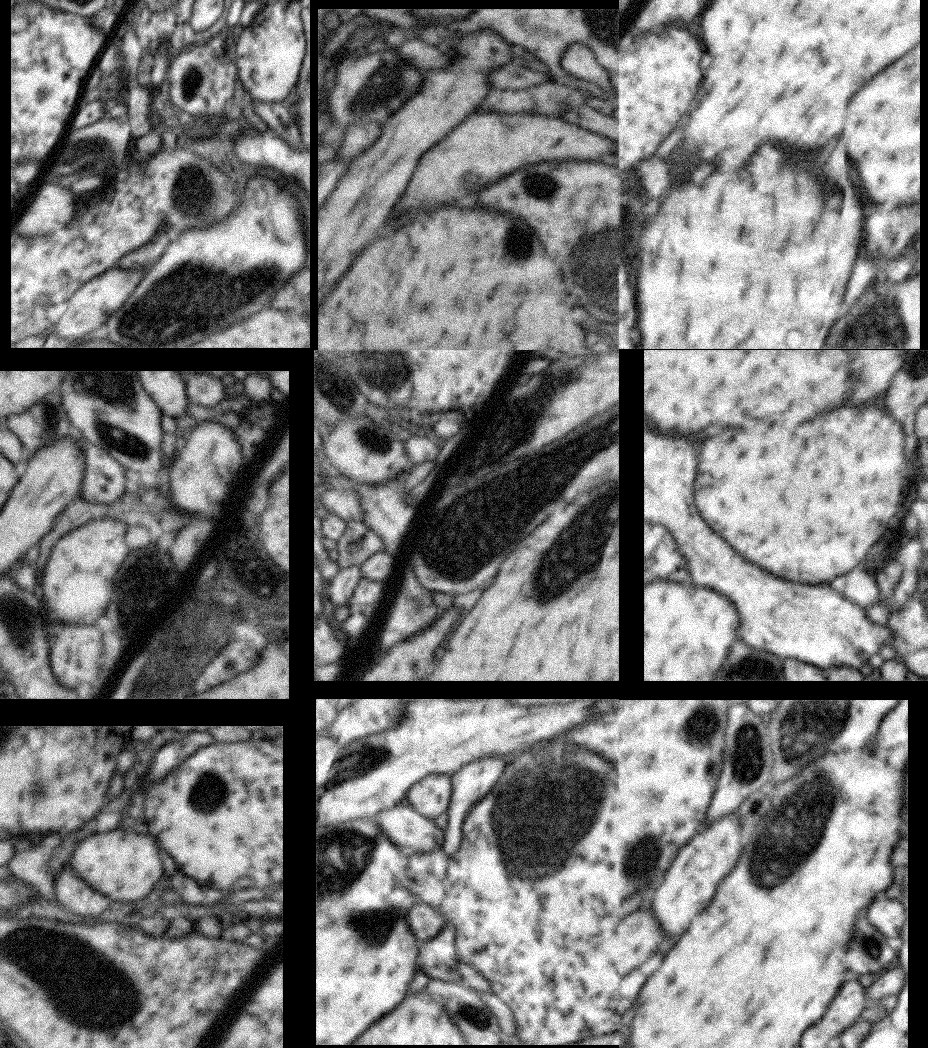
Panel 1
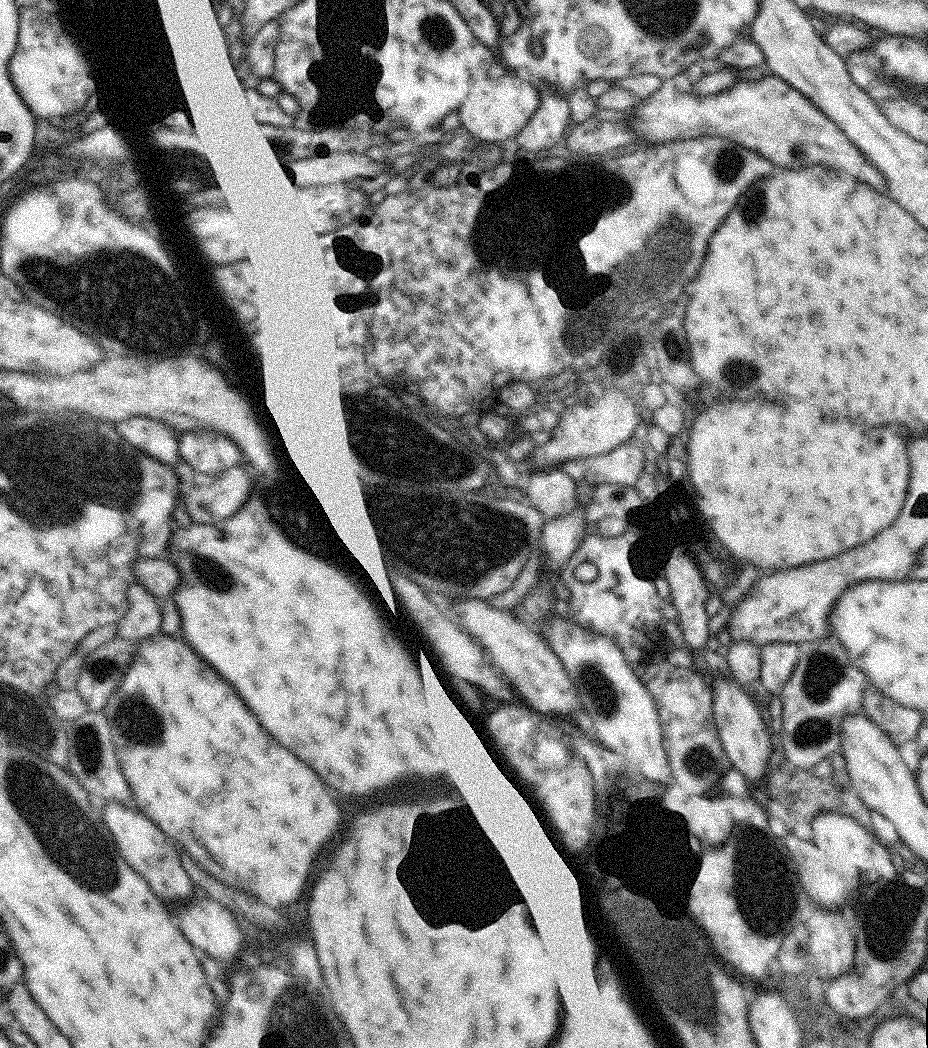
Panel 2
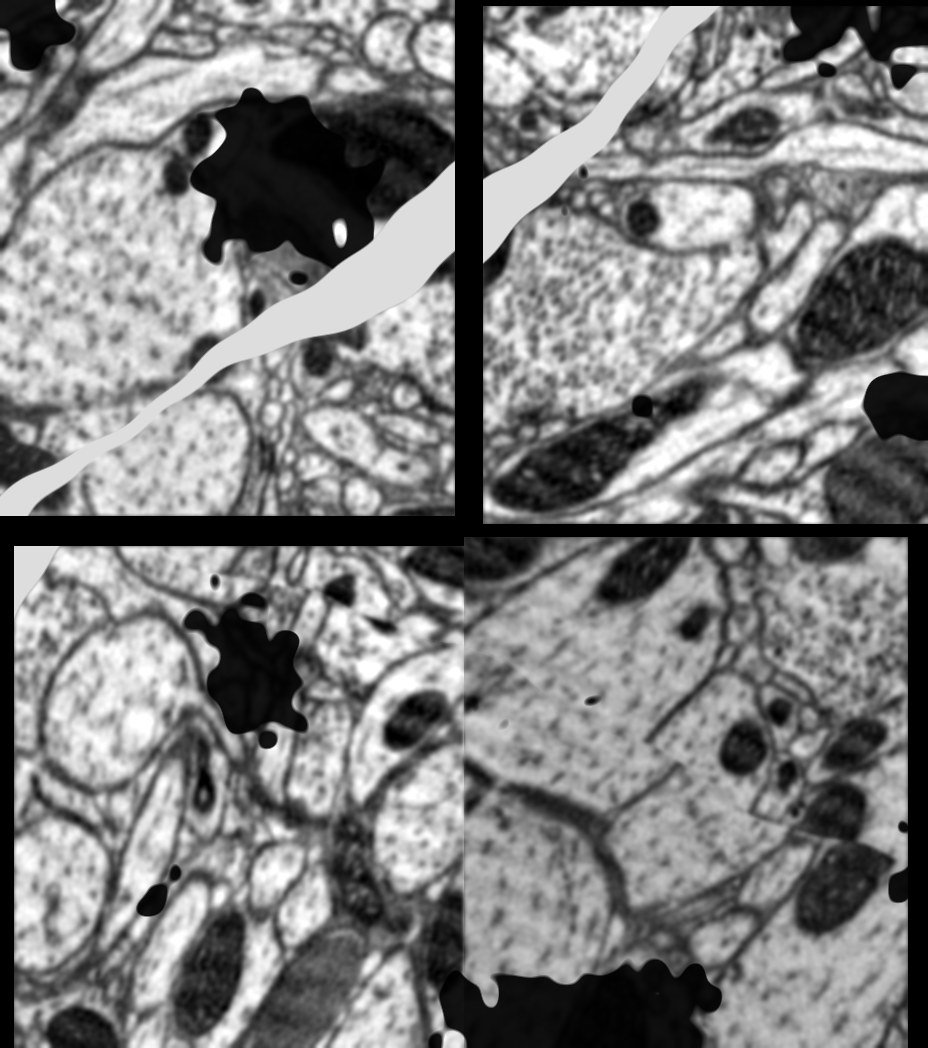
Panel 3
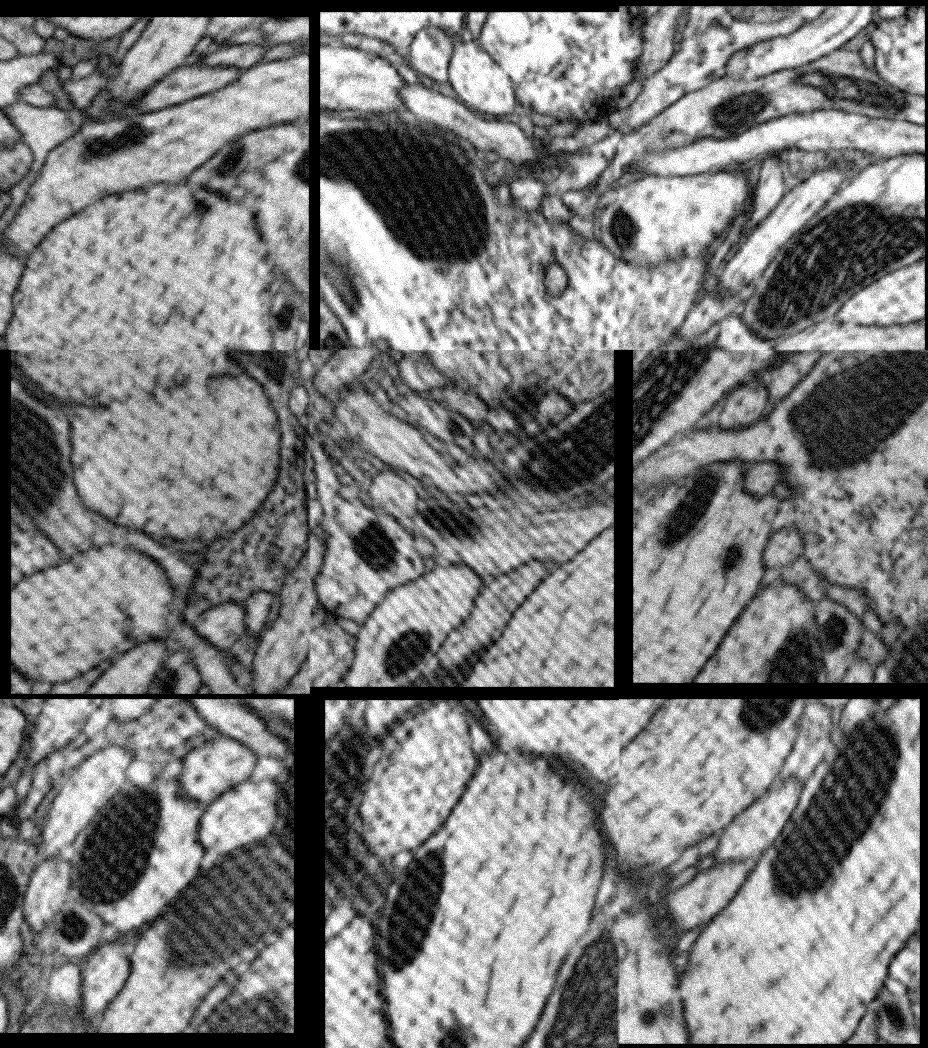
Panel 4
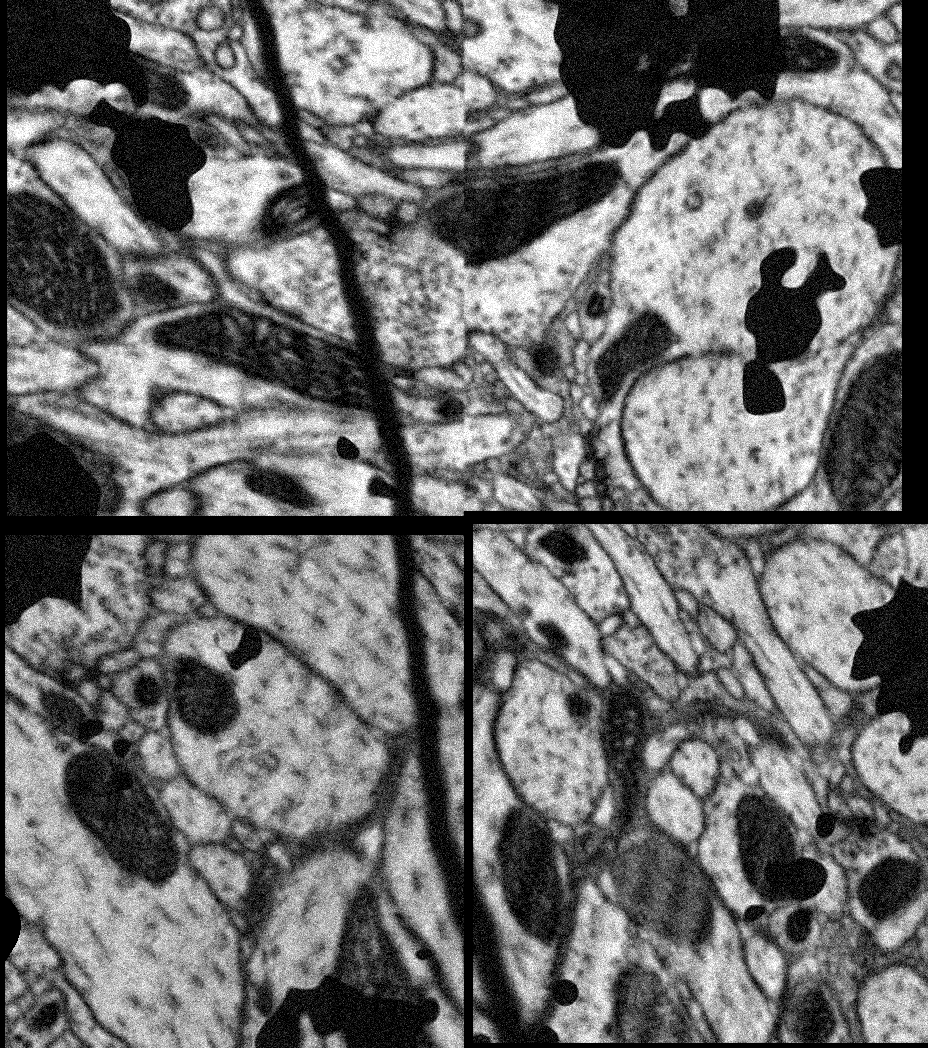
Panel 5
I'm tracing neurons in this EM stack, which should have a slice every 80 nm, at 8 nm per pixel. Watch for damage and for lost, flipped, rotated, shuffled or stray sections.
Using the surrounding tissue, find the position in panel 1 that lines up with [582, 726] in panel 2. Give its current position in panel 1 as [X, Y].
[647, 23]

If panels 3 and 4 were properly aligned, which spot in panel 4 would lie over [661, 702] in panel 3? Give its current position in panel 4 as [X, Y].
[690, 662]

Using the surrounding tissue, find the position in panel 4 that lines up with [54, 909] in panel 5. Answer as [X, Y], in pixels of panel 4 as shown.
[900, 914]

